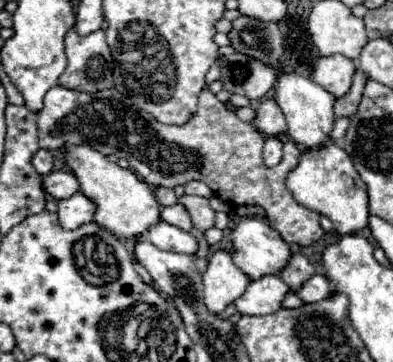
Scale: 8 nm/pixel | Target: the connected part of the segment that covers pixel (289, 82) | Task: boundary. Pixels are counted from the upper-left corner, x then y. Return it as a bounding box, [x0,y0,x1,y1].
[276,74,336,148]

